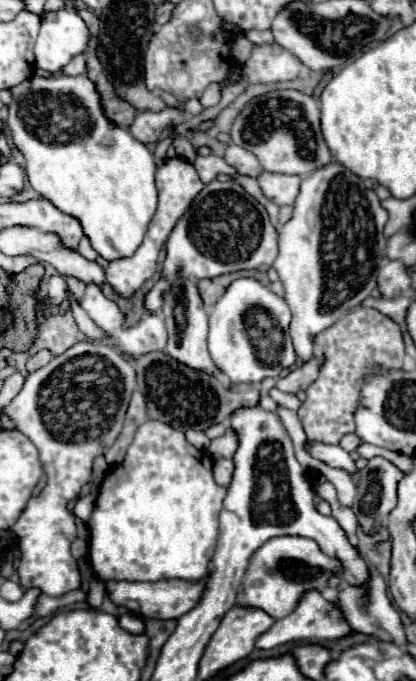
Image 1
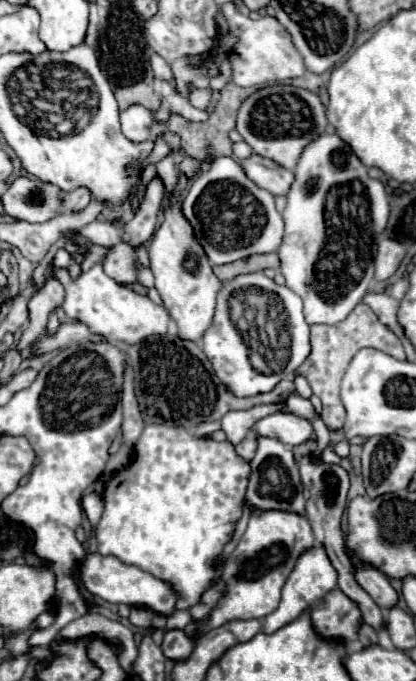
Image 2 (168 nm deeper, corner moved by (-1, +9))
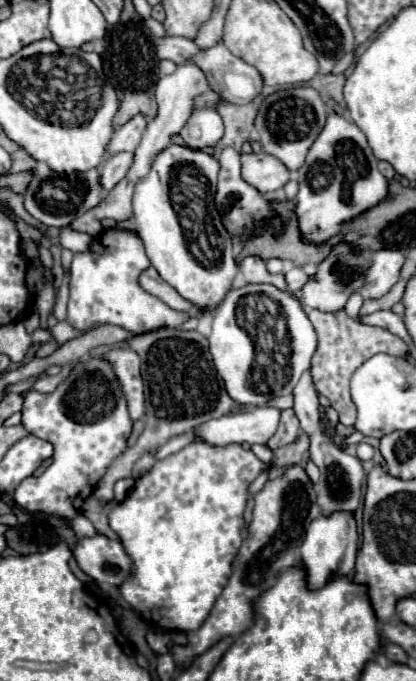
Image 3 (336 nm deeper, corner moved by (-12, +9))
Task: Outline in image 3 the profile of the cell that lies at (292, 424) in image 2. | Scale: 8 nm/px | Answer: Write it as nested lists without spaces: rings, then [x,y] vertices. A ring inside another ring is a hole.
[[[258,406],[244,414],[216,418],[216,422],[206,422],[198,428],[202,440],[208,444],[266,444],[268,438],[278,430],[280,410],[270,406]]]

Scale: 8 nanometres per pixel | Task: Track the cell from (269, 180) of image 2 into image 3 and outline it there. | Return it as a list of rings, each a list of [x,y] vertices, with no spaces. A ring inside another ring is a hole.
[[[264,150],[258,154],[242,154],[242,174],[244,180],[256,186],[262,194],[284,188],[290,180],[290,170]]]

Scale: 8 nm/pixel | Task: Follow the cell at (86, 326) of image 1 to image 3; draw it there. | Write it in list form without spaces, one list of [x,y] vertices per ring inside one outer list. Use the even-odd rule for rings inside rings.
[[[62,228],[62,232],[60,232],[60,244],[62,244],[62,248],[72,250],[74,254],[86,252],[88,246],[90,246],[90,242],[92,242],[92,236],[88,236],[88,234],[74,232],[74,230],[68,230],[68,228]]]

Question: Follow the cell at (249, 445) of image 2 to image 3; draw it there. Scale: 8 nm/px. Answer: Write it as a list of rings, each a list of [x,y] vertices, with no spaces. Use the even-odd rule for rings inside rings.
[[[284,410],[284,412],[282,412],[280,428],[278,428],[278,432],[266,442],[266,446],[268,446],[270,450],[276,450],[276,448],[280,448],[280,446],[286,446],[288,442],[292,442],[292,440],[298,436],[298,432],[300,432],[298,418],[294,416],[292,410]],[[288,420],[290,420],[290,424],[288,424]]]

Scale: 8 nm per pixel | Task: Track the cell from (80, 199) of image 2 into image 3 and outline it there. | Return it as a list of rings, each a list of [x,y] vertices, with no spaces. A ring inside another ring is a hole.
[[[114,154],[104,162],[104,168],[100,172],[100,184],[104,190],[112,190],[128,172],[132,164],[132,154]]]

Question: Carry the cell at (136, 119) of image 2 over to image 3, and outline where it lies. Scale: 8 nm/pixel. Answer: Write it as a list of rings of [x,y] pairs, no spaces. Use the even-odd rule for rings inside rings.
[[[136,114],[126,124],[118,126],[112,134],[112,142],[108,144],[108,156],[118,152],[134,152],[134,148],[140,144],[144,130],[148,126],[148,120],[144,114]]]

